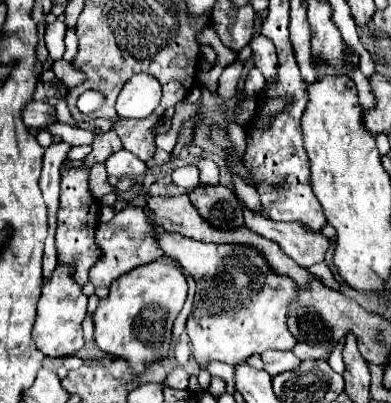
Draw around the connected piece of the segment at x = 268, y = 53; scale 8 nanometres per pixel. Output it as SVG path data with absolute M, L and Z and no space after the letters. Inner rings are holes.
M255 33L251 39L251 51L253 51L253 63L255 67L265 75L265 79L273 79L273 75L277 73L277 55L275 55L275 47L273 41L267 39L263 33Z

